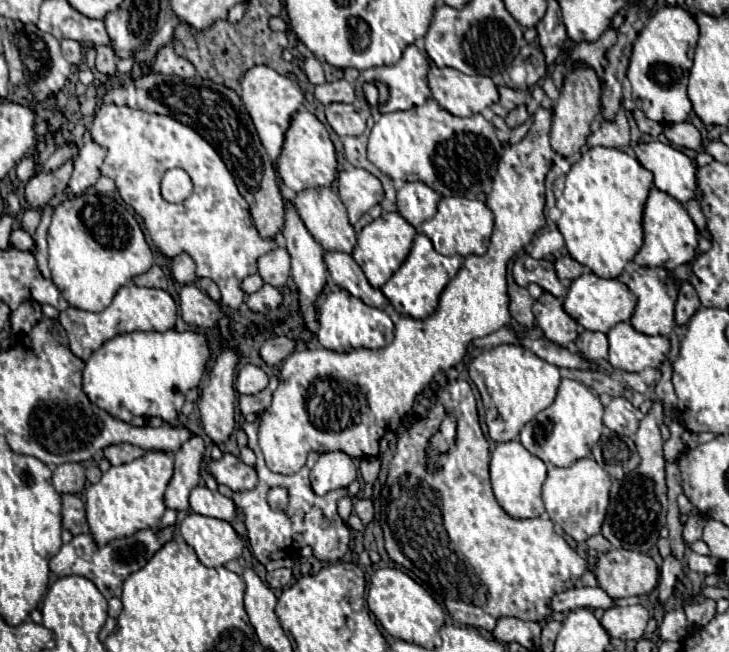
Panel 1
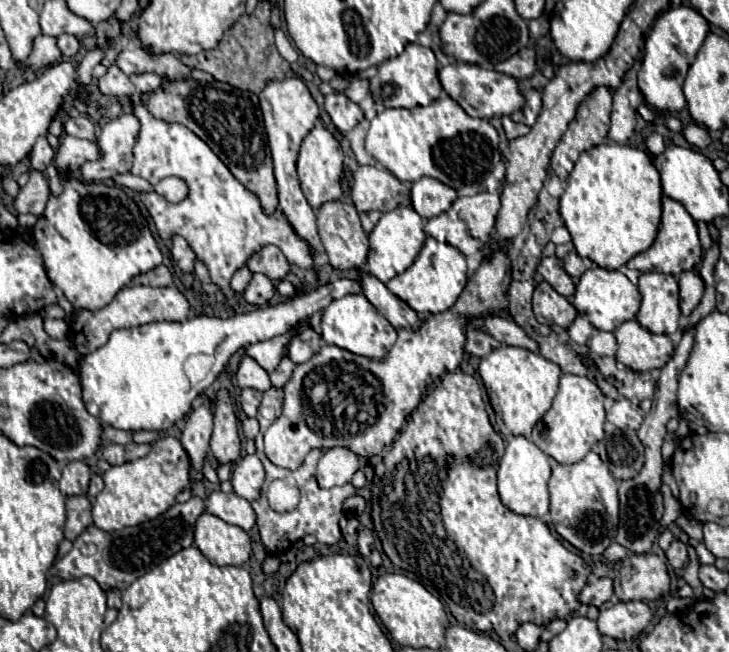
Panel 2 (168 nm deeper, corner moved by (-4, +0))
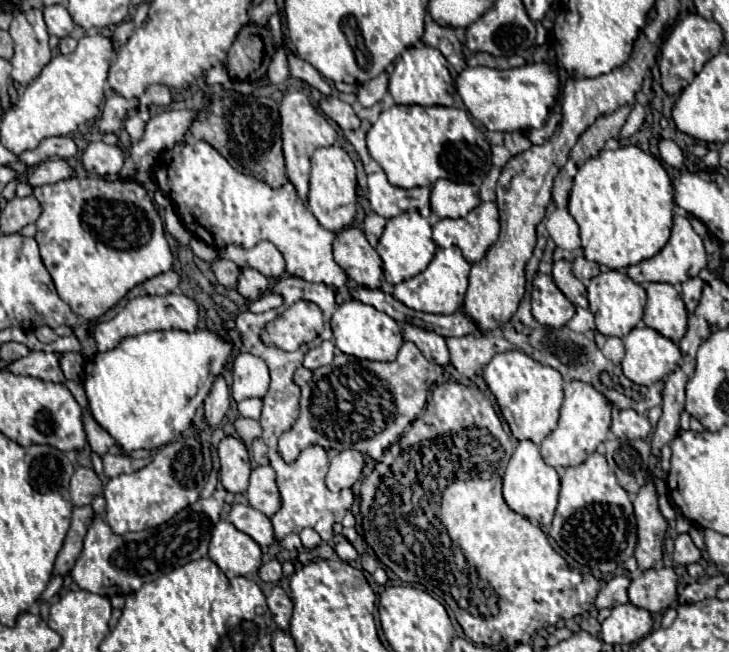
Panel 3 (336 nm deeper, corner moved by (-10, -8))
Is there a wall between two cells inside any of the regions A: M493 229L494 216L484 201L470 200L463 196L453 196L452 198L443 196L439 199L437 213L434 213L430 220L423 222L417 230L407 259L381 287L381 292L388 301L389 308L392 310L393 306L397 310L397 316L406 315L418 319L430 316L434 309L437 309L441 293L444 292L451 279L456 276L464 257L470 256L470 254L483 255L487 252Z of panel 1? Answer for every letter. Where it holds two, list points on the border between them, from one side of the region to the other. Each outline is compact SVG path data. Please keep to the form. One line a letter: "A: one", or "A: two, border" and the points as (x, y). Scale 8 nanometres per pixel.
A: two, border (417, 232), (422, 233), (440, 253), (445, 255), (459, 253), (463, 257)

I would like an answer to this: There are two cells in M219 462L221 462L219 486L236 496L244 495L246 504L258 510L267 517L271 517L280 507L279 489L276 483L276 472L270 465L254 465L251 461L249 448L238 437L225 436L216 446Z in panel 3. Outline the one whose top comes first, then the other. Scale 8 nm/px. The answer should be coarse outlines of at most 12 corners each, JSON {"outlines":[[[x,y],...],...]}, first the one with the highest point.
{"outlines":[[[240,438],[216,446],[219,486],[245,495],[254,465]],[[253,465],[246,504],[271,517],[280,507],[276,472]]]}

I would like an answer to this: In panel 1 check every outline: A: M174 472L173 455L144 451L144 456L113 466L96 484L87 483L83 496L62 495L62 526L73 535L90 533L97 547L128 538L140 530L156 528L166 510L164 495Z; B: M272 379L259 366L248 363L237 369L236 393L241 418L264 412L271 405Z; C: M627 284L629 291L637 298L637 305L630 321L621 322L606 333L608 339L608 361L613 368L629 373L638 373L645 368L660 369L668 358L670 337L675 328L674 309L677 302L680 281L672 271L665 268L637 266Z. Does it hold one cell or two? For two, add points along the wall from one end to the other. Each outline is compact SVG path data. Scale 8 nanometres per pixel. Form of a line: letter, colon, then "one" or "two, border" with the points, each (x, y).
A: two, border (83, 496), (85, 519), (90, 532)
B: two, border (270, 386), (268, 385), (257, 393), (240, 394), (237, 396)
C: two, border (630, 321), (642, 333), (647, 335), (660, 334), (668, 338)

